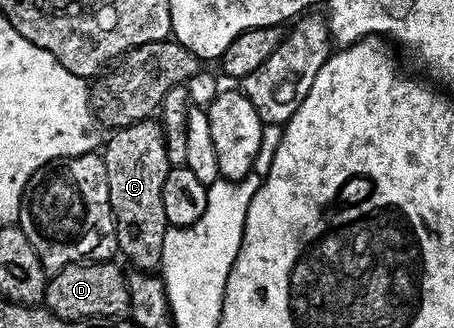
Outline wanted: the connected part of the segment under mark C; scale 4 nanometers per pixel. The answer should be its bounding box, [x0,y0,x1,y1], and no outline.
[102,119,170,271]

